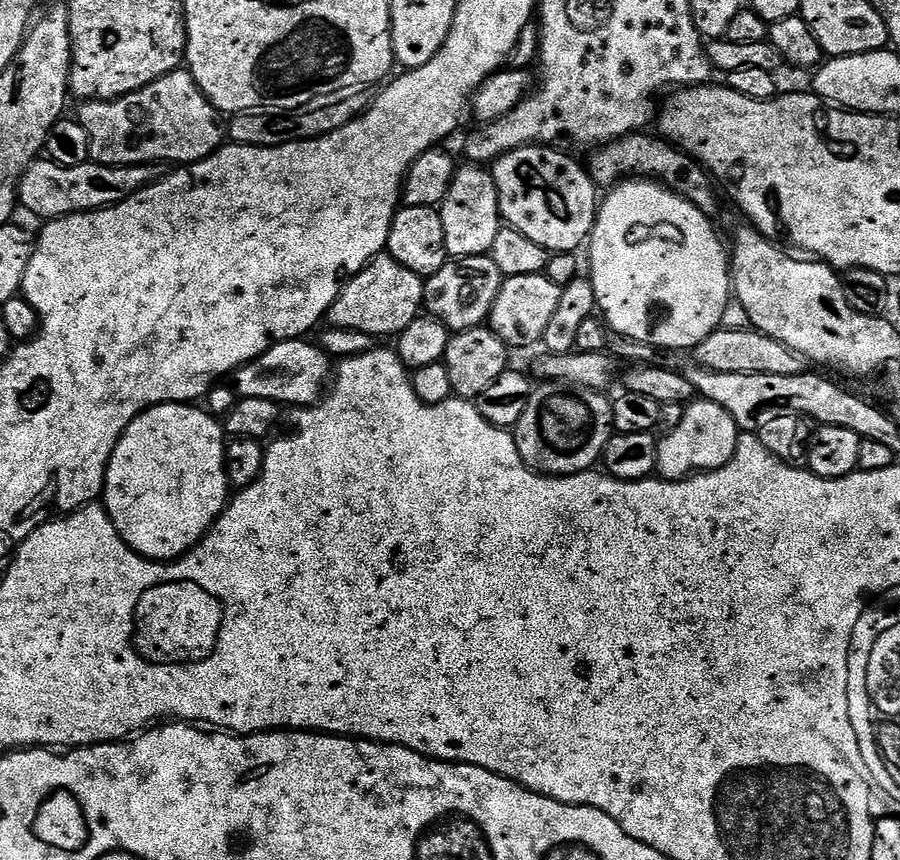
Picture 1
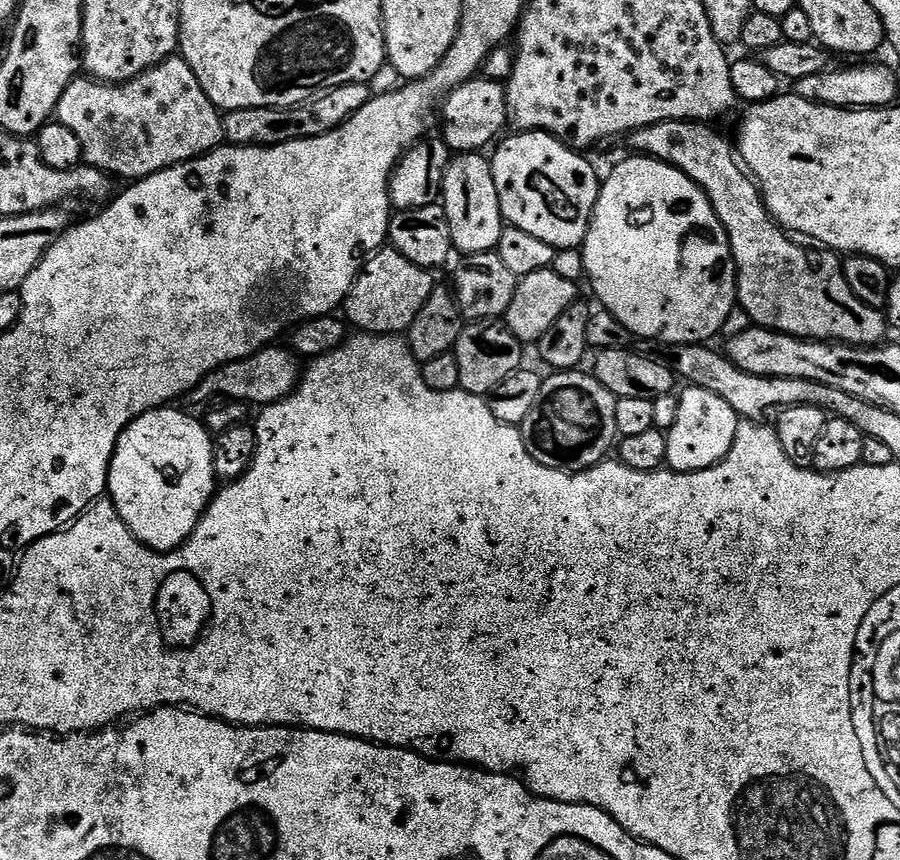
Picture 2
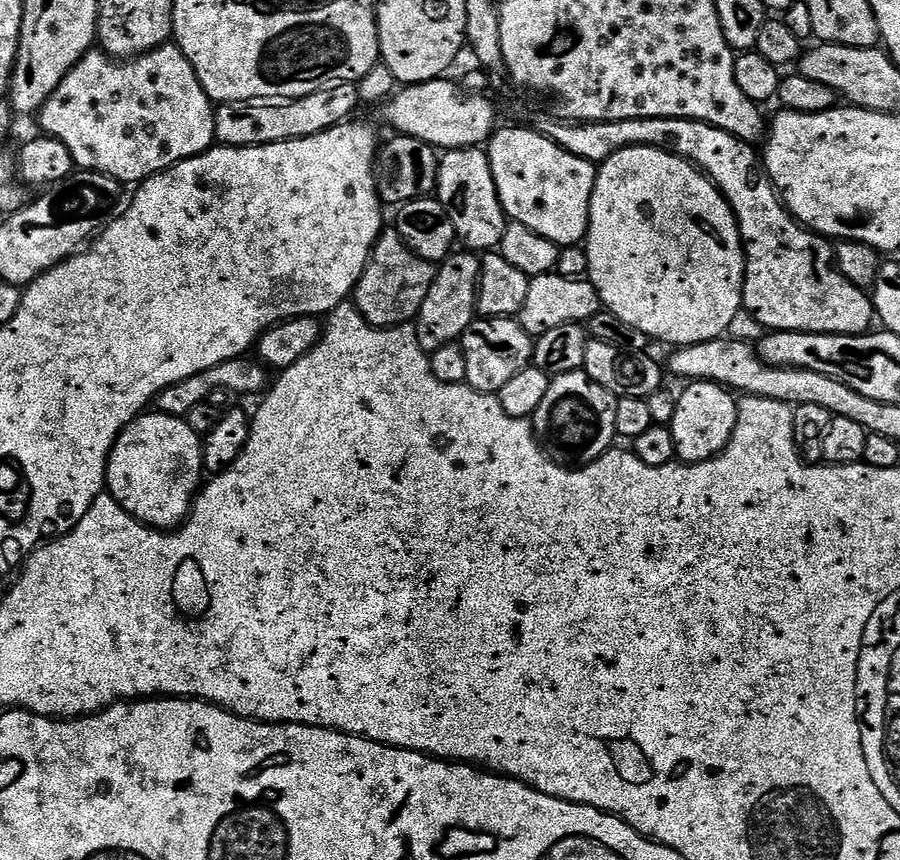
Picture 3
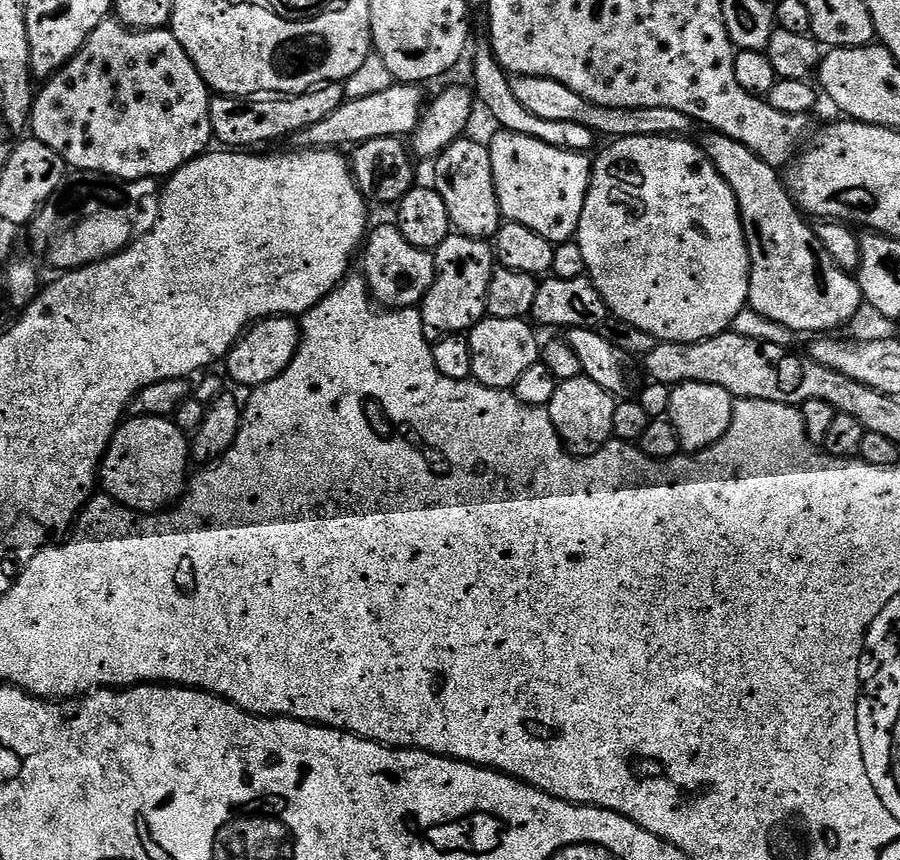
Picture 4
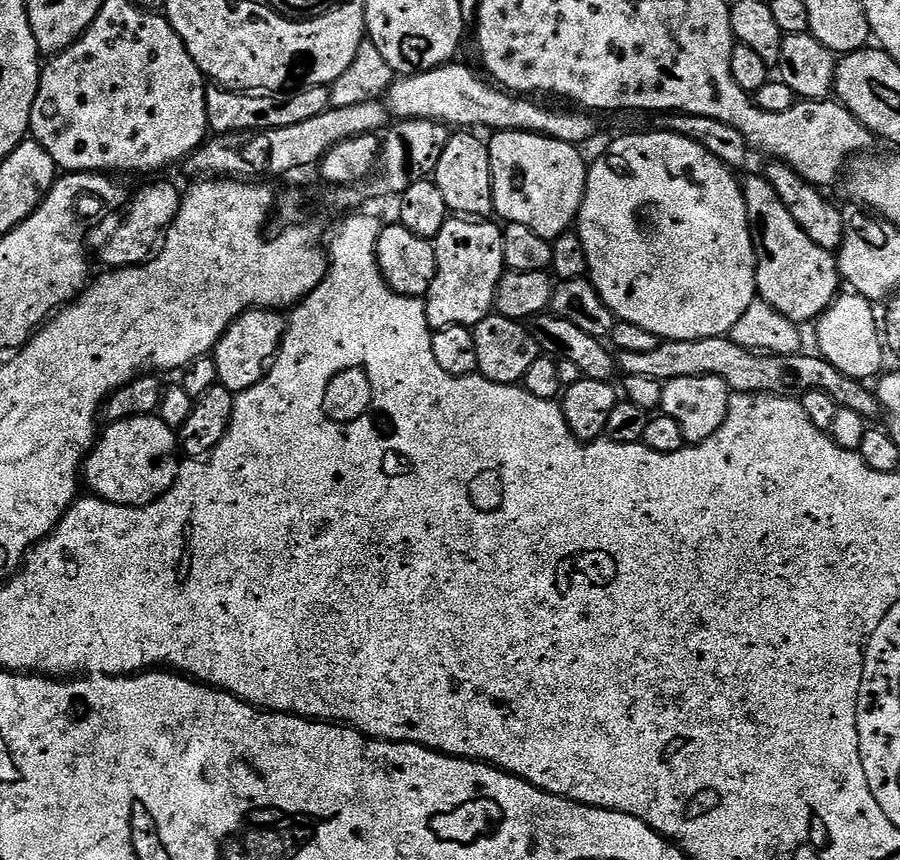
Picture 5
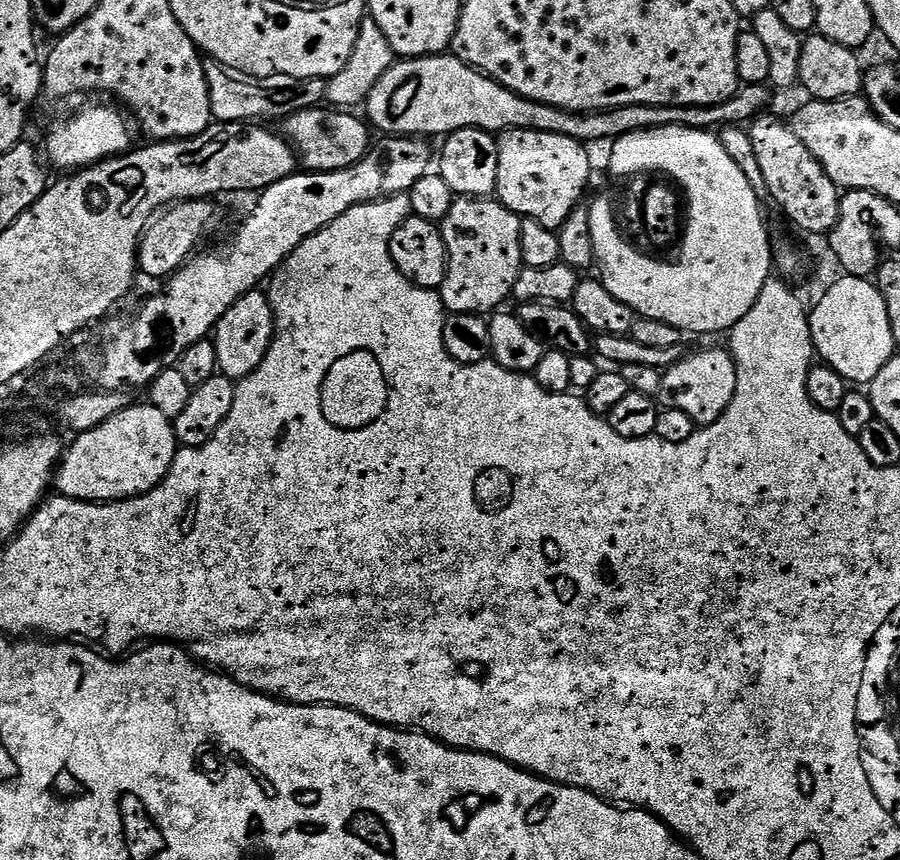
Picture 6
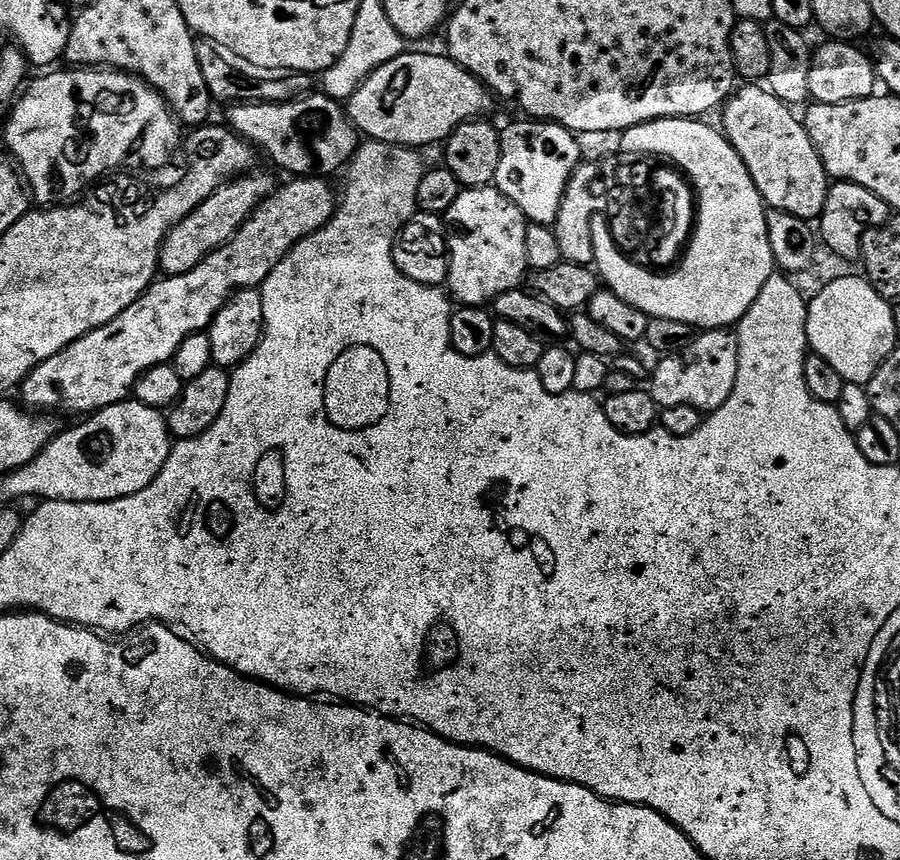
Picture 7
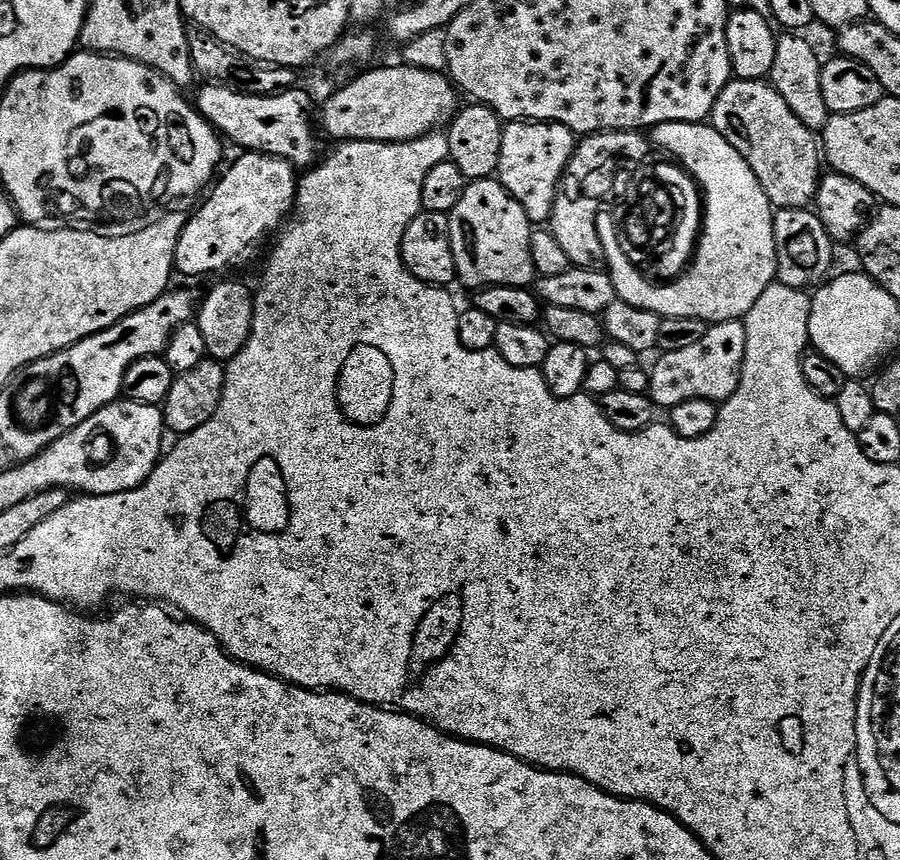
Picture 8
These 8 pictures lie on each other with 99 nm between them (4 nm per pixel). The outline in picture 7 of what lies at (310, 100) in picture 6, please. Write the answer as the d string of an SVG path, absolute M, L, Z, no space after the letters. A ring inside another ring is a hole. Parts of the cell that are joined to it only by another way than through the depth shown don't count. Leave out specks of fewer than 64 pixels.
M200 38L196 40L198 66L202 66L202 78L206 78L208 93L213 101L224 103L224 106L233 102L259 102L262 104L285 104L291 100L299 100L313 91L313 77L306 72L294 70L248 70L240 72L241 65L234 62L230 50L218 46L214 42Z

